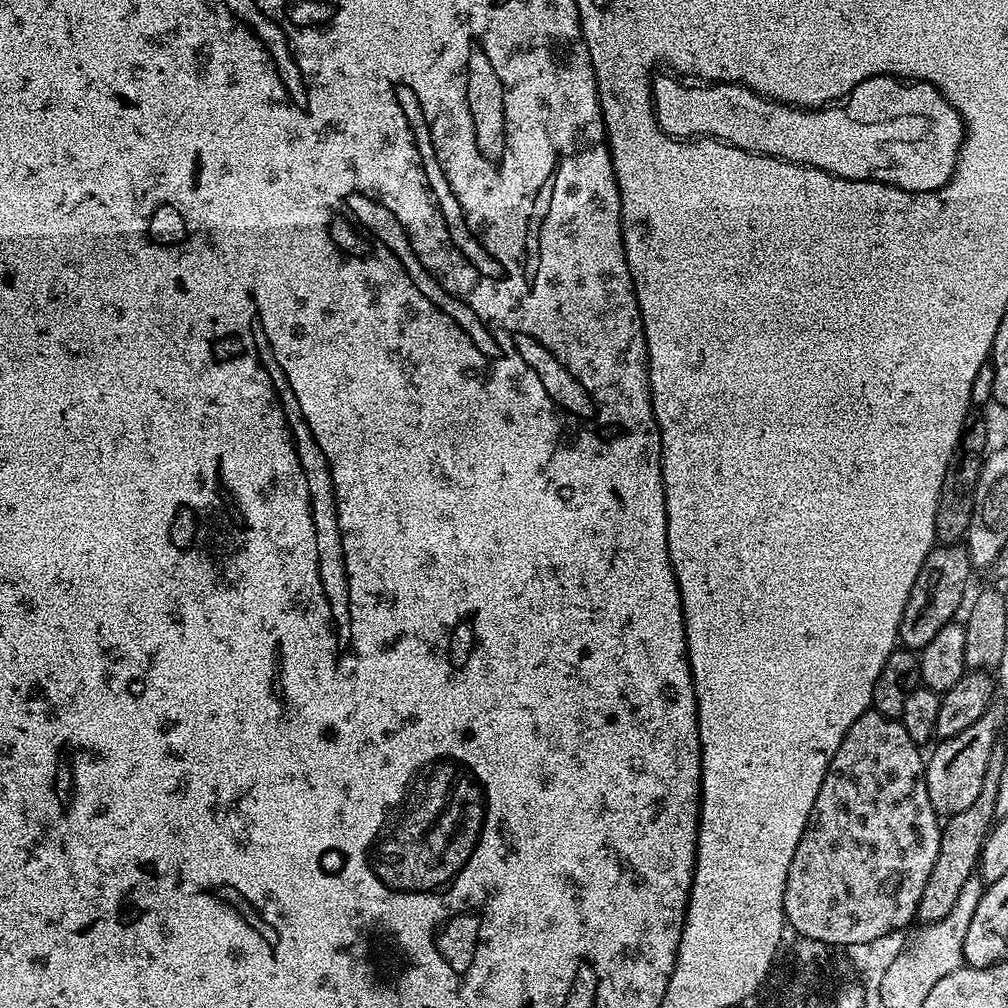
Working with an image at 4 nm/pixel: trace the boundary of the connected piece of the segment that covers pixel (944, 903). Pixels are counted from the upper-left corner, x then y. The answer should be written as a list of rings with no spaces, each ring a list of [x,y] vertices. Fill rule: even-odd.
[[[997,746],[990,754],[990,766],[986,766],[986,778],[982,782],[982,791],[978,799],[966,810],[947,817],[940,830],[940,845],[938,846],[938,859],[934,862],[934,870],[930,870],[930,882],[926,882],[926,890],[922,890],[922,898],[918,902],[916,920],[931,922],[946,918],[958,899],[962,886],[973,879],[980,863],[980,852],[992,825],[998,820],[996,803],[998,802],[998,782],[1002,782],[1002,766],[1006,762],[1003,747]]]

